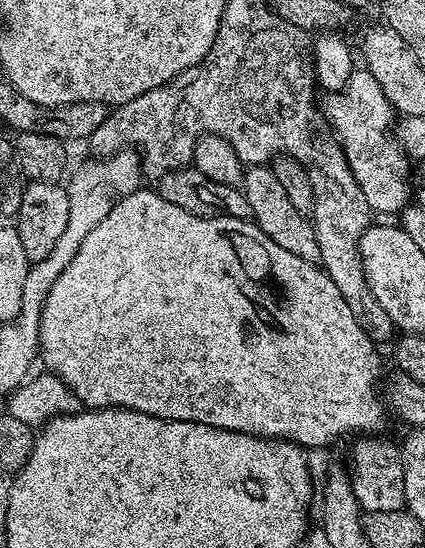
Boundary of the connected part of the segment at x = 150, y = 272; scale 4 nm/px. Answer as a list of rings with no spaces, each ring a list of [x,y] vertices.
[[[146,188],[134,190],[129,196],[122,198],[111,209],[109,216],[105,216],[105,220],[101,220],[101,224],[97,224],[97,228],[93,228],[93,232],[89,232],[89,236],[85,236],[85,240],[81,240],[81,248],[77,248],[77,256],[73,256],[73,260],[69,260],[69,268],[65,268],[65,272],[61,272],[61,276],[57,276],[57,280],[53,280],[53,288],[49,288],[49,296],[45,296],[45,304],[41,312],[41,324],[39,325],[39,354],[41,355],[41,362],[47,365],[44,367],[50,373],[59,377],[72,390],[73,396],[84,407],[92,410],[109,410],[112,408],[136,410],[142,414],[163,418],[166,422],[196,422],[197,424],[212,426],[218,430],[249,434],[253,438],[285,438],[287,441],[296,442],[298,446],[304,448],[327,446],[330,442],[335,442],[338,438],[345,437],[346,434],[367,436],[372,432],[382,431],[379,429],[383,426],[385,407],[381,401],[379,387],[381,382],[381,377],[379,378],[379,354],[375,350],[378,350],[376,343],[371,341],[371,338],[361,328],[361,324],[357,324],[353,312],[349,312],[349,304],[345,304],[345,296],[341,296],[341,292],[337,289],[337,284],[333,284],[333,280],[329,280],[329,276],[323,271],[322,265],[309,260],[301,260],[301,256],[293,256],[293,252],[281,248],[281,244],[273,244],[273,240],[269,240],[269,236],[265,236],[265,232],[261,232],[261,228],[256,226],[254,221],[245,218],[234,218],[228,214],[214,216],[194,214],[185,208],[177,208],[177,204],[169,204],[169,200],[165,200],[154,189],[146,190]]]

